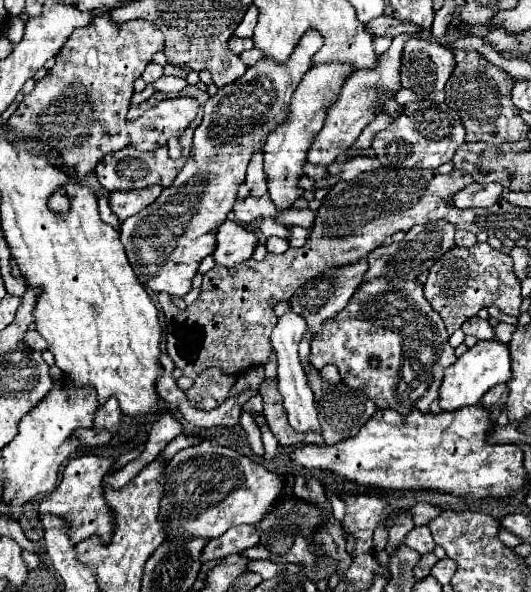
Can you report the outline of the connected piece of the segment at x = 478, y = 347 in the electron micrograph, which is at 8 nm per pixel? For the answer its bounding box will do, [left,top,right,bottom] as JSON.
[440,339,512,411]

